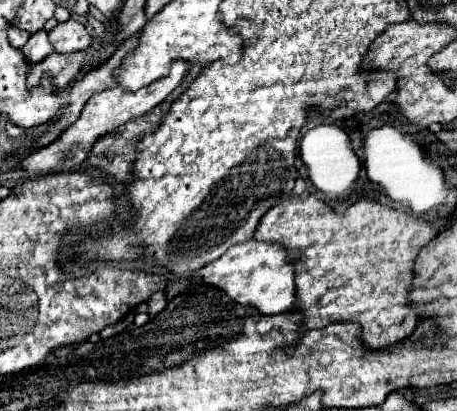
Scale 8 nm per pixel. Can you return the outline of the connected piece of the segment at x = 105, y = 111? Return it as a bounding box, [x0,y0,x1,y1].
[22,60,192,174]

